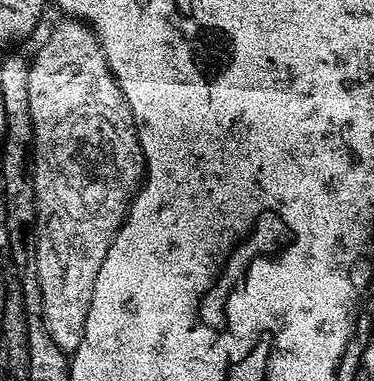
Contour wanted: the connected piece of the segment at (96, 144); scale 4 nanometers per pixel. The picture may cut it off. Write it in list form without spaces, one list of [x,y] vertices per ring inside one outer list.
[[[74,18],[60,19],[60,24],[52,30],[47,36],[47,41],[39,48],[39,53],[36,54],[35,60],[30,61],[29,64],[29,114],[31,115],[31,122],[33,124],[33,134],[35,135],[33,141],[33,183],[35,185],[35,209],[37,210],[37,227],[35,229],[35,241],[37,242],[37,278],[41,282],[41,298],[43,299],[43,322],[49,330],[49,338],[53,338],[53,342],[57,342],[57,346],[61,351],[74,354],[77,346],[81,346],[81,338],[85,334],[85,318],[89,318],[89,306],[93,302],[93,286],[97,282],[97,270],[101,270],[101,262],[105,262],[105,254],[109,254],[109,246],[113,242],[116,232],[119,227],[123,225],[124,219],[127,215],[129,207],[128,201],[134,197],[137,189],[140,187],[141,181],[145,176],[145,161],[143,159],[143,151],[139,149],[139,137],[135,131],[135,118],[128,106],[127,101],[123,98],[123,91],[119,88],[119,83],[116,82],[114,76],[111,75],[111,67],[107,65],[107,59],[103,53],[103,47],[100,46],[98,39],[94,32],[91,31],[88,25],[83,21]]]

